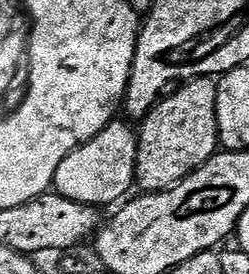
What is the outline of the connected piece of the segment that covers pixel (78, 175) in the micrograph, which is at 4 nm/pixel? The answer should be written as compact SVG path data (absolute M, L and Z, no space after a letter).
M122 121L109 123L101 132L97 132L97 136L93 136L93 140L81 144L73 152L69 152L65 160L61 160L61 168L57 168L55 173L54 193L96 208L114 207L132 193L130 190L135 186L139 135L126 126L126 121Z

